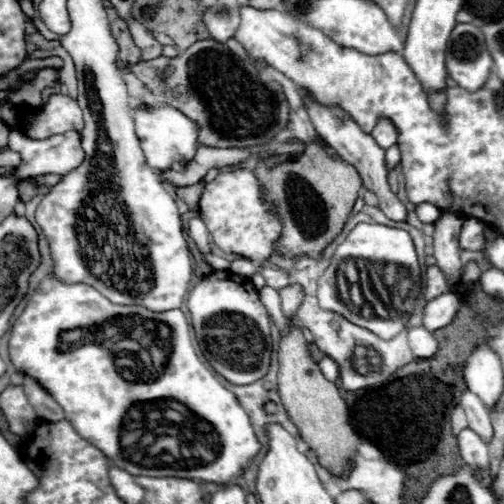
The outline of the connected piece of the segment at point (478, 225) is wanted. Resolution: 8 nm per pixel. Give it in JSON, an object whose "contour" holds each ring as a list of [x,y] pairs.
{"contour":[[[468,217],[464,219],[462,225],[462,233],[460,233],[460,247],[462,249],[470,249],[470,251],[478,251],[484,243],[484,225],[482,221]]]}

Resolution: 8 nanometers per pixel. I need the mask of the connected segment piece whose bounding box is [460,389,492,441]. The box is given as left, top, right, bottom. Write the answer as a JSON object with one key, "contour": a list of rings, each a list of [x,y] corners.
{"contour":[[[464,389],[460,403],[462,403],[464,411],[466,411],[468,425],[470,425],[484,441],[490,441],[490,439],[492,439],[492,425],[490,425],[488,411],[486,411],[486,407],[482,405],[482,401],[480,401],[472,391]]]}

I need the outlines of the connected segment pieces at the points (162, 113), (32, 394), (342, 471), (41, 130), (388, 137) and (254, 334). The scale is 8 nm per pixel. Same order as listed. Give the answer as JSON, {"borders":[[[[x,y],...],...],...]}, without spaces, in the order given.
{"borders":[[[[140,103],[134,107],[134,123],[146,163],[152,169],[182,169],[194,157],[198,147],[198,127],[182,115],[182,111],[170,105]]],[[[24,375],[22,387],[32,403],[32,407],[36,409],[36,413],[46,419],[46,421],[62,421],[64,419],[64,411],[62,407],[54,401],[54,397],[30,375]]],[[[292,325],[290,333],[286,337],[282,337],[282,341],[280,341],[278,363],[280,363],[278,393],[280,393],[280,399],[282,399],[290,419],[298,427],[300,437],[304,439],[304,443],[310,449],[316,451],[320,463],[324,467],[328,467],[334,475],[348,475],[348,467],[350,467],[348,461],[354,455],[360,437],[350,427],[348,407],[346,407],[344,399],[340,397],[336,385],[330,383],[322,375],[320,367],[312,361],[308,347],[306,347],[306,339],[296,325]]],[[[52,93],[42,109],[16,107],[16,121],[22,133],[30,139],[46,139],[56,133],[78,131],[82,135],[84,119],[76,99],[64,93]]],[[[380,119],[372,131],[372,137],[382,149],[388,149],[396,143],[396,127],[388,119]]],[[[212,271],[188,295],[188,311],[196,339],[216,373],[234,385],[248,385],[270,367],[270,317],[250,279],[232,271]]]]}

